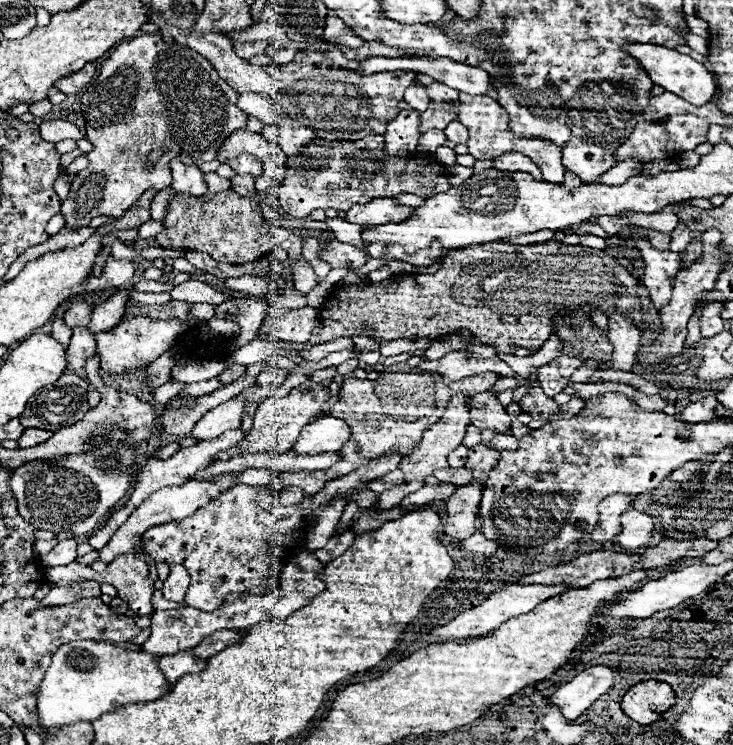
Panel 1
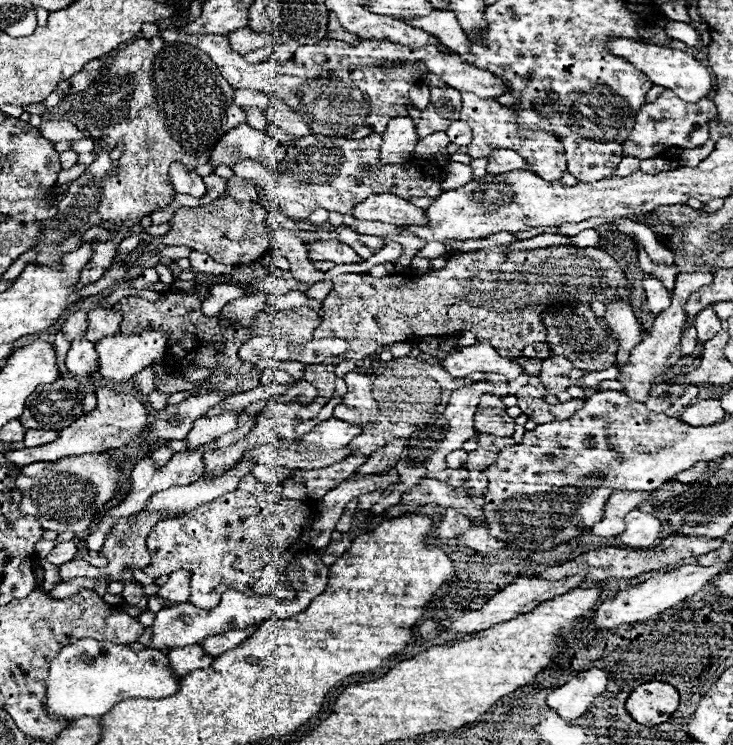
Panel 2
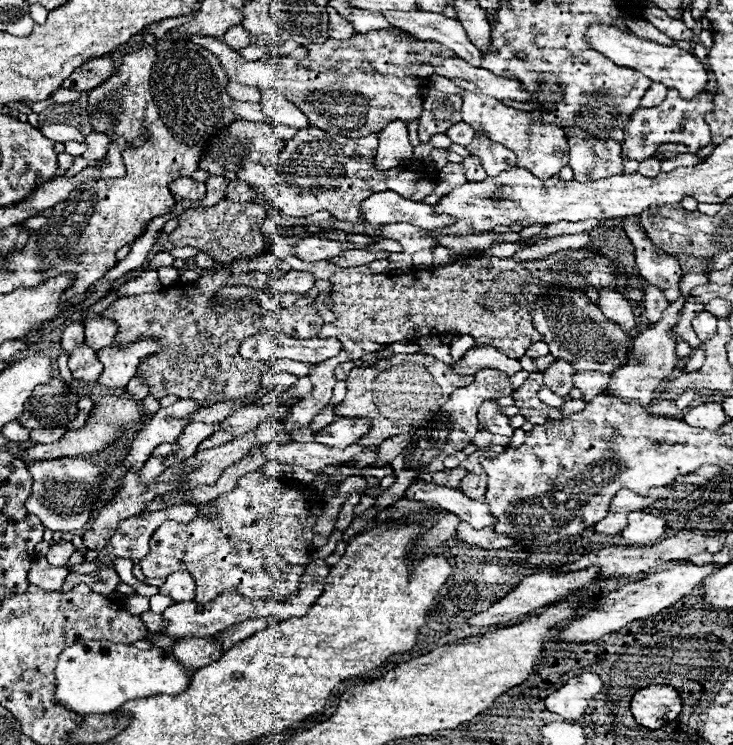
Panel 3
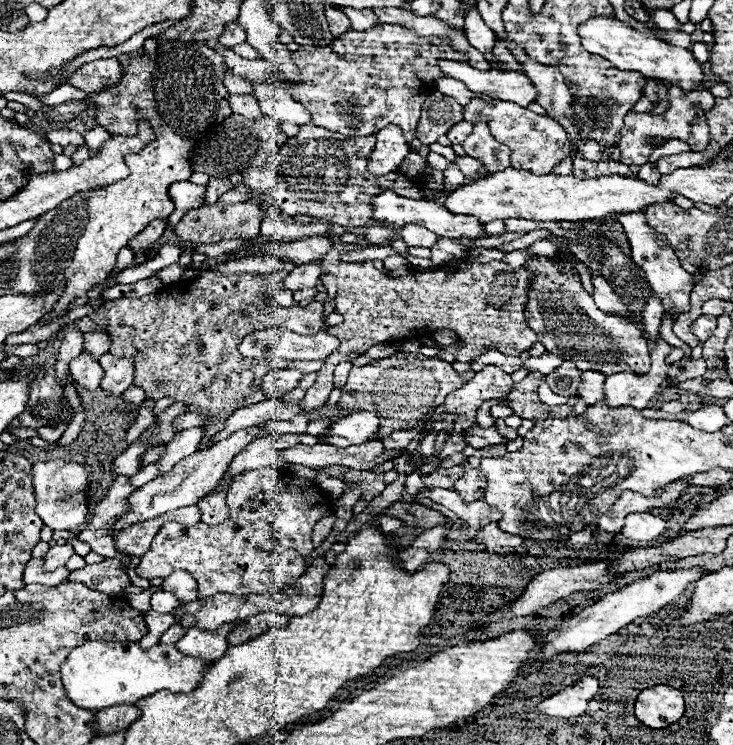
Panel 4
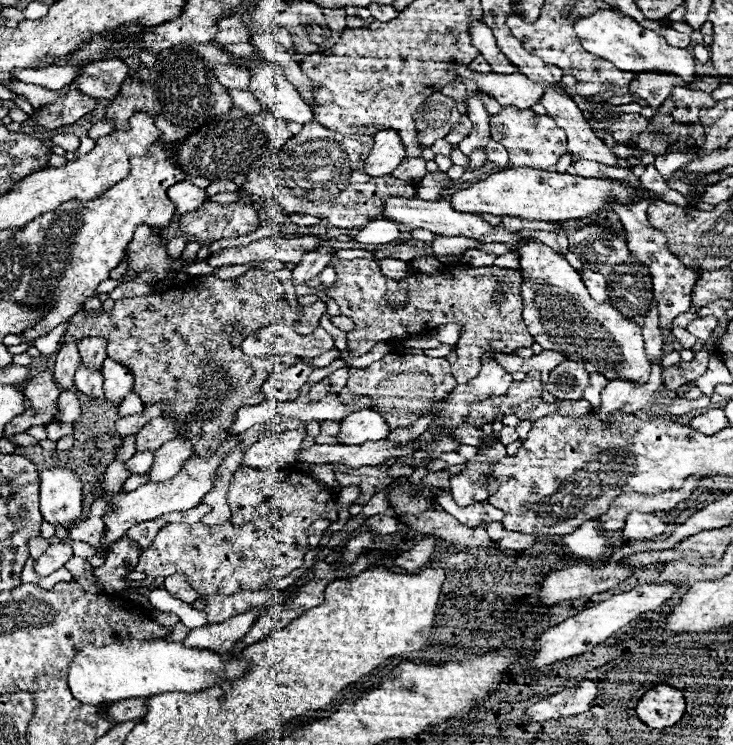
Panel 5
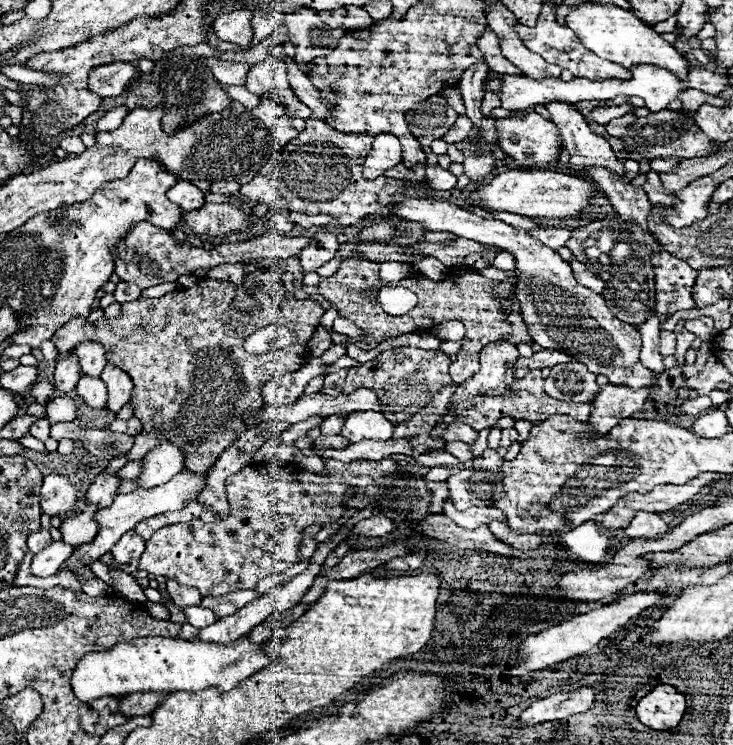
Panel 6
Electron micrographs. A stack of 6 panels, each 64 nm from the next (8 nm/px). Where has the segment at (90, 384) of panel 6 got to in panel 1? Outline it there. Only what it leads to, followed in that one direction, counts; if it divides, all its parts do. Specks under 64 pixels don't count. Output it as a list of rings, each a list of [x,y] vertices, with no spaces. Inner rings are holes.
[[[76,326],[70,346],[68,346],[68,368],[70,370],[82,370],[86,364],[86,358],[90,358],[96,350],[96,338],[90,330]]]

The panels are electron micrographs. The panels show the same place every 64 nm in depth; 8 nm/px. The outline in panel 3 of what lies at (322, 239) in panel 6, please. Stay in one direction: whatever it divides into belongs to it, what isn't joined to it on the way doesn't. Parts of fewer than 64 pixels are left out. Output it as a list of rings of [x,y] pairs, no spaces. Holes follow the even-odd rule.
[[[290,270],[290,272],[286,272],[280,280],[274,280],[274,282],[272,282],[272,292],[274,292],[274,294],[286,294],[286,292],[306,294],[312,286],[314,286],[312,274]]]

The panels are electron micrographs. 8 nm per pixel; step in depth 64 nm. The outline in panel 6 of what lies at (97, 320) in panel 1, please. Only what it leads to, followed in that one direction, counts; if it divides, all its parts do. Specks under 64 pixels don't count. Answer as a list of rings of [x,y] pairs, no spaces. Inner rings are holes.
[[[82,342],[74,348],[74,352],[80,358],[82,374],[90,374],[96,378],[102,374],[102,368],[106,364],[106,356],[104,356],[100,342]]]

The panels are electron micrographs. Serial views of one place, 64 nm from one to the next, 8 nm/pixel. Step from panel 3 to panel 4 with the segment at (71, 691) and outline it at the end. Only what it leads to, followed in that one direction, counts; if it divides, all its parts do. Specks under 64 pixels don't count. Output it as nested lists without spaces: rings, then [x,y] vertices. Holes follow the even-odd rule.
[[[86,642],[70,650],[60,666],[60,680],[70,702],[82,710],[100,712],[108,706],[132,704],[140,698],[156,692],[192,692],[202,680],[210,664],[184,656],[174,644],[156,644],[150,650],[142,650],[138,642]]]

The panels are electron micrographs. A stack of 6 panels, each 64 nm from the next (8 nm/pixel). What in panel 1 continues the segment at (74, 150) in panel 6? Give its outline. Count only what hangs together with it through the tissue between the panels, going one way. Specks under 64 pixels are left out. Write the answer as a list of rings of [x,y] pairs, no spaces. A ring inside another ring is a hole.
[[[54,120],[54,122],[42,122],[40,124],[40,134],[44,140],[48,142],[60,142],[60,140],[80,140],[82,138],[82,132],[70,124],[70,122],[64,122],[64,120]]]

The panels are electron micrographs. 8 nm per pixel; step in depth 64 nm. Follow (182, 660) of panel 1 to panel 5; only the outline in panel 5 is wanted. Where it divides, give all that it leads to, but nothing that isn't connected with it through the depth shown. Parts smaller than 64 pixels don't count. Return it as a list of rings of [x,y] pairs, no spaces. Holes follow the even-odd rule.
[[[270,606],[262,608],[252,608],[246,614],[238,614],[238,618],[230,618],[228,622],[222,622],[218,626],[200,626],[190,630],[190,634],[184,638],[184,646],[188,648],[200,648],[200,650],[210,650],[216,654],[230,652],[236,642],[250,630],[254,620],[268,612]]]

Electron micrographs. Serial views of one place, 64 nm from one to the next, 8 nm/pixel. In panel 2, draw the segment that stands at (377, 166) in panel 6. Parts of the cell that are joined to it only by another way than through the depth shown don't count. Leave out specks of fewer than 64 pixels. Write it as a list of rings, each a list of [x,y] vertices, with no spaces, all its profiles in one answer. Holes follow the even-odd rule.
[[[396,116],[388,122],[386,132],[382,134],[384,142],[380,146],[380,160],[384,164],[402,164],[408,162],[414,154],[418,142],[416,126],[412,116]]]

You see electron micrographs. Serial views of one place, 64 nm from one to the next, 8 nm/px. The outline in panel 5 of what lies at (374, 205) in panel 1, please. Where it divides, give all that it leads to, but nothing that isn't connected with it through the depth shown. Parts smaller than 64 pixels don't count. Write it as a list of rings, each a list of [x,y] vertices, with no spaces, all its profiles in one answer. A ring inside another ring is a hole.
[[[390,196],[384,200],[384,208],[382,208],[382,218],[392,220],[396,224],[404,224],[410,228],[426,228],[438,236],[466,236],[466,238],[474,238],[480,242],[506,242],[506,244],[518,244],[520,238],[514,232],[508,232],[504,226],[492,228],[488,222],[482,220],[482,216],[478,214],[466,214],[466,212],[456,212],[448,200],[440,200],[440,202],[426,202],[420,198],[402,198],[402,196]]]

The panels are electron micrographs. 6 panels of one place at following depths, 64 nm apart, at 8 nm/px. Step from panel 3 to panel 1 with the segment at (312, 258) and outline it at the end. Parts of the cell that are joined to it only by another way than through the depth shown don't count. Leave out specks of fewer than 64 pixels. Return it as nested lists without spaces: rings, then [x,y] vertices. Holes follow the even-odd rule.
[[[332,240],[326,250],[318,252],[318,256],[324,262],[328,262],[332,268],[348,268],[348,270],[358,270],[370,260],[368,252],[358,250],[356,246],[344,244],[338,240]]]

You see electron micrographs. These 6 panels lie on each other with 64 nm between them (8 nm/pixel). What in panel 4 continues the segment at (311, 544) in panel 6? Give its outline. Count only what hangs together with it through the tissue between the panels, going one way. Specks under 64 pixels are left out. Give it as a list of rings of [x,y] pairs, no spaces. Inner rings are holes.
[[[330,512],[330,516],[326,516],[326,518],[322,518],[320,522],[316,522],[314,532],[312,532],[312,542],[314,542],[316,548],[318,548],[318,546],[324,542],[324,538],[332,532],[332,524],[334,524],[334,520],[336,520],[336,514]]]

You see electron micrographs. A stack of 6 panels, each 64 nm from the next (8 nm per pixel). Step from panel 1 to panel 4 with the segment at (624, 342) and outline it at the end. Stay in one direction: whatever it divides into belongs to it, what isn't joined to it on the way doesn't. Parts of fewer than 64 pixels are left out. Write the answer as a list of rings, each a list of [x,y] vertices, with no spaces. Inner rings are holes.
[[[594,276],[592,286],[594,286],[594,300],[596,300],[596,304],[598,304],[598,308],[602,312],[606,312],[606,314],[622,314],[628,320],[632,318],[626,304],[620,300],[618,294],[614,294],[610,284],[602,276]]]

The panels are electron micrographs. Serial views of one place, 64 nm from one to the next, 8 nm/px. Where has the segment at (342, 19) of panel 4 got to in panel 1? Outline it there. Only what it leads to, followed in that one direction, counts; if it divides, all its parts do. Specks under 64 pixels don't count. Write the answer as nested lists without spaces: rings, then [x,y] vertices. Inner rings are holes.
[[[330,10],[328,16],[326,16],[324,38],[326,38],[328,42],[334,42],[334,44],[340,44],[340,46],[346,46],[346,48],[364,46],[364,40],[358,38],[358,36],[354,34],[354,30],[350,30],[332,10]]]

